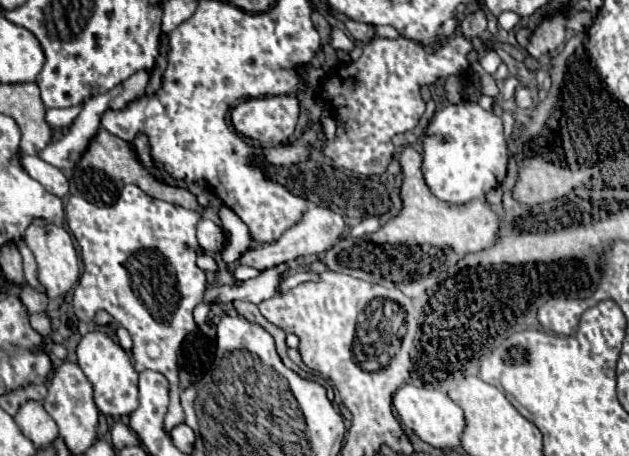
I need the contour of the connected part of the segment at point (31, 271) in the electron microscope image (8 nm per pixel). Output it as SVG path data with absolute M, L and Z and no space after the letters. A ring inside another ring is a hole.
M17 242L17 244L19 244L19 252L21 252L21 256L23 256L23 270L25 270L27 282L29 282L33 288L45 292L45 290L41 288L41 284L37 282L37 264L35 264L35 258L33 258L31 250L29 250L23 242Z

